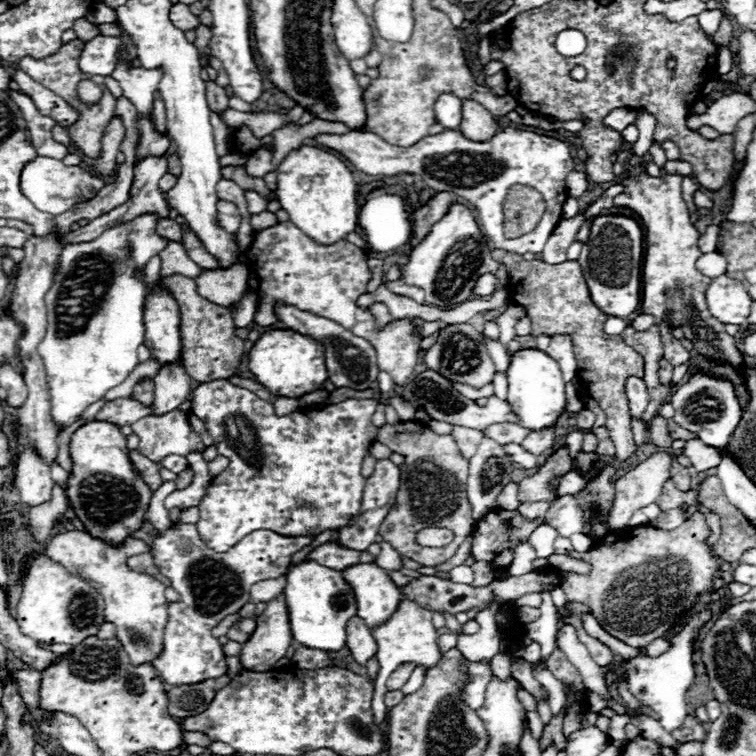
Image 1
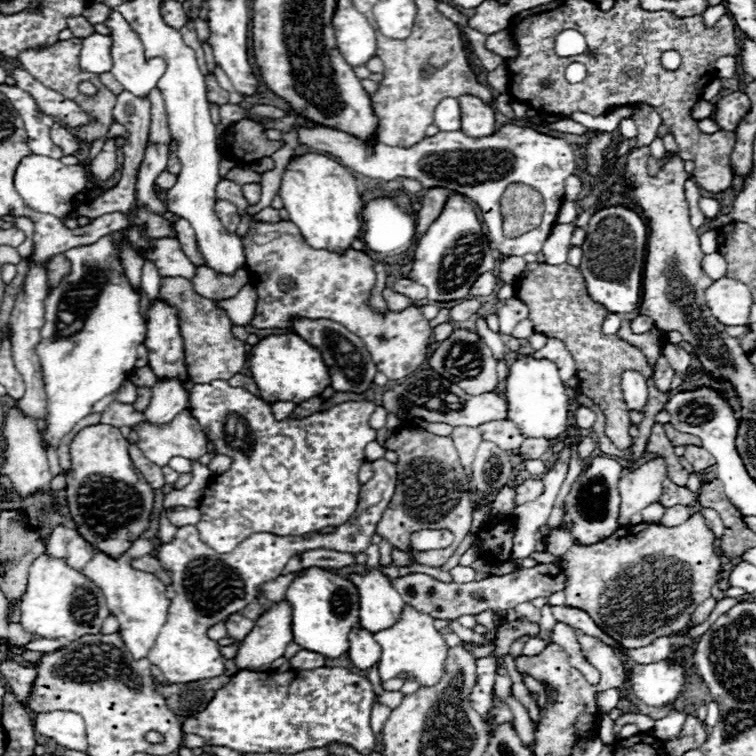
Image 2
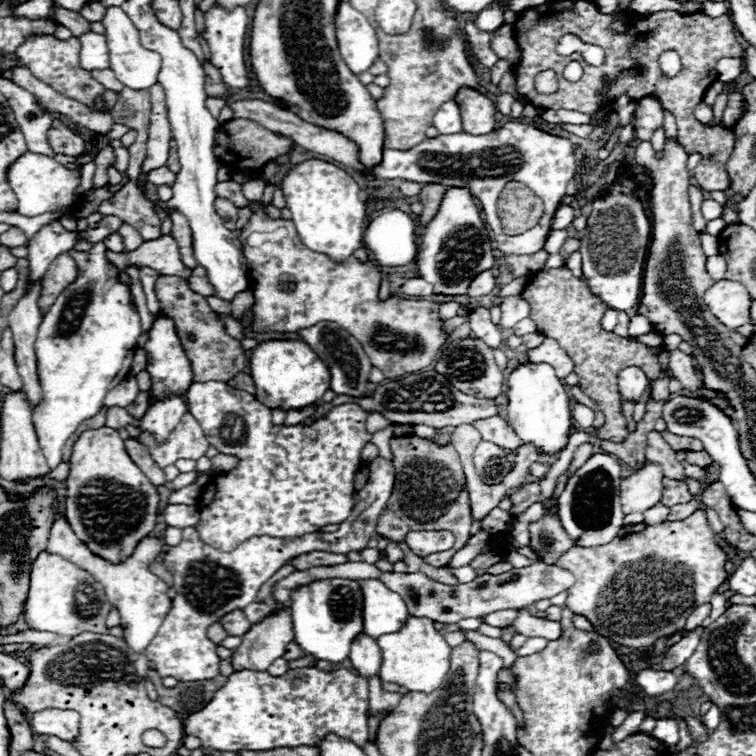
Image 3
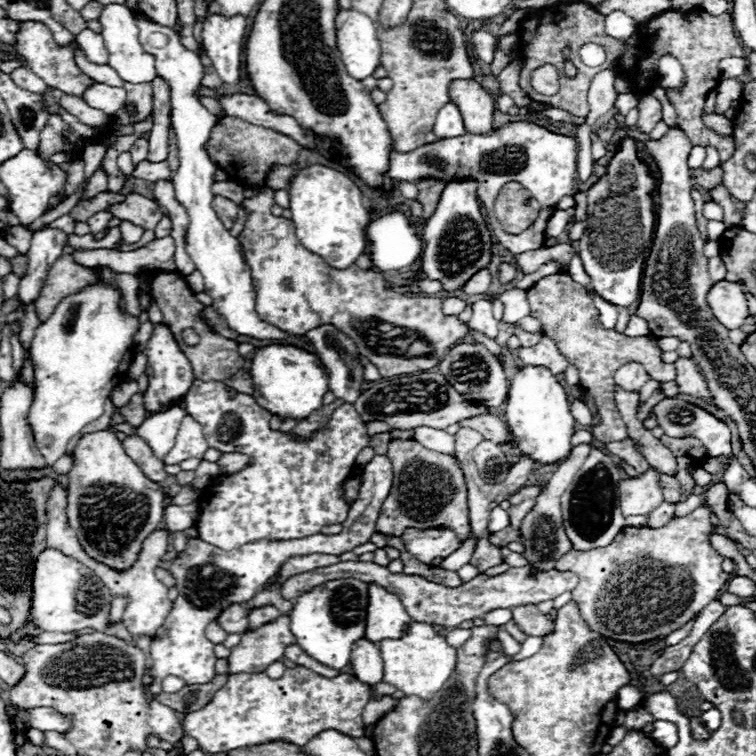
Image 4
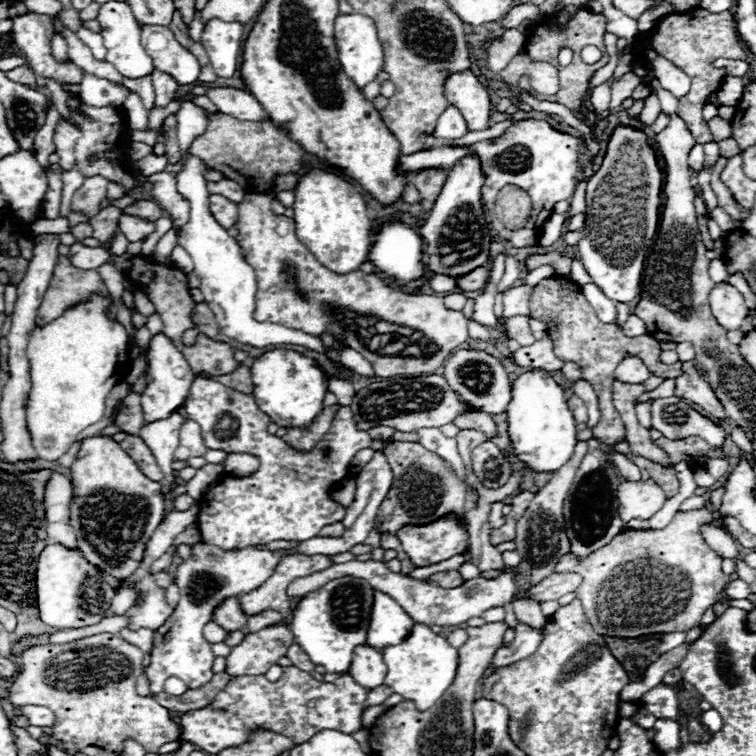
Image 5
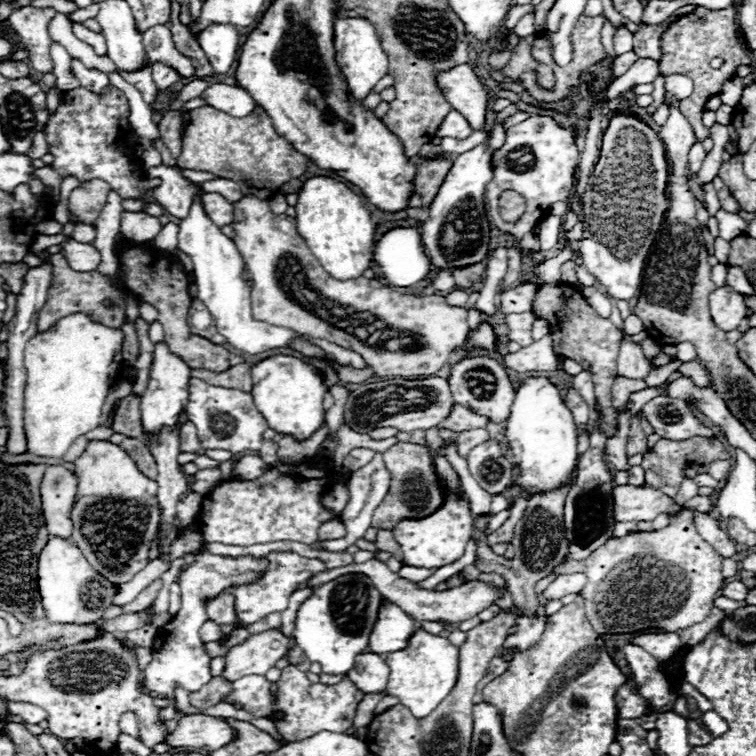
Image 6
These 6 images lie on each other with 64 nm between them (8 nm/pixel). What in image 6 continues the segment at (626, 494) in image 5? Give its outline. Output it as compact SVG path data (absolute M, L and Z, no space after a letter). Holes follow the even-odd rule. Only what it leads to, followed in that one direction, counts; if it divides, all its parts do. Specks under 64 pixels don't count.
M616 486L614 488L614 516L616 522L650 522L660 512L676 514L680 508L672 502L672 498L664 496L664 492L652 486Z

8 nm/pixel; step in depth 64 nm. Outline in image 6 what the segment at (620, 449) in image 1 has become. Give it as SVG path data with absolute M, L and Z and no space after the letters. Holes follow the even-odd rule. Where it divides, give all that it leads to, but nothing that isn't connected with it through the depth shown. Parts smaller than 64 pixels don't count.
M542 284L542 286L538 286L536 296L532 300L532 312L536 318L550 322L550 336L554 342L556 356L572 358L578 364L582 364L584 368L590 368L596 398L598 398L600 410L604 414L602 422L600 422L600 432L604 432L608 438L612 438L616 434L618 412L612 406L610 390L612 390L612 382L616 378L616 360L618 360L620 342L622 342L620 330L610 320L598 318L598 314L584 300L584 296L574 286L568 286L568 284L558 284L558 286ZM646 338L646 340L642 340L642 342L638 342L640 346L642 346L642 352L644 352L644 356L646 356L646 360L648 360L648 364L652 366L652 368L658 368L654 362L652 362L652 358L660 352L660 344L658 342L654 342L652 338ZM692 360L692 362L686 362L678 368L680 374L684 376L690 376L698 386L710 386L710 380L708 380L708 372L704 372L704 366L698 362L698 360Z

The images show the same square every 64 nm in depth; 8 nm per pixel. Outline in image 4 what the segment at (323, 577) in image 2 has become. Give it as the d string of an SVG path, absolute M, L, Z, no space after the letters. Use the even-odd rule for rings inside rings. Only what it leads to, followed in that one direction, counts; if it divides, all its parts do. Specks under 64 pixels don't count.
M340 578L298 596L290 612L290 628L296 644L318 662L336 670L344 668L350 662L352 644L364 636L364 616L368 606L366 594L368 584L354 578Z

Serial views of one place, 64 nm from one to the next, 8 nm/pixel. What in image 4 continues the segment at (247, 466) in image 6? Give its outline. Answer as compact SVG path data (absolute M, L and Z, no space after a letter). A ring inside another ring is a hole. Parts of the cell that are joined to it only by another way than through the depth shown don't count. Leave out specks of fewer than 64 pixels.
M222 454L216 464L222 468L222 472L234 474L234 472L242 470L248 462L250 462L250 460L248 460L246 456L240 456L240 454Z

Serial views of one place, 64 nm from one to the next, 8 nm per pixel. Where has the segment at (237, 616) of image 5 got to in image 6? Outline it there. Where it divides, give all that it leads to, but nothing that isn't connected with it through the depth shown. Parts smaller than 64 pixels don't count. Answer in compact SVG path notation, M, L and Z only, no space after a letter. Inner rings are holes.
M224 592L224 596L208 602L208 618L216 624L236 624L234 596L230 592Z

